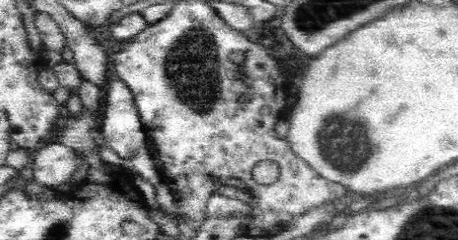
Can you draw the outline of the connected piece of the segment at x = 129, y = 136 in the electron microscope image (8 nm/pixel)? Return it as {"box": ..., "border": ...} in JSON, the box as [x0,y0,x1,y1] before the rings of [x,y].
{"box":[99,80,147,160],"border":[[[117,80],[110,84],[106,97],[103,124],[99,128],[104,146],[123,160],[134,159],[138,150],[146,146],[147,140],[131,91]]]}

